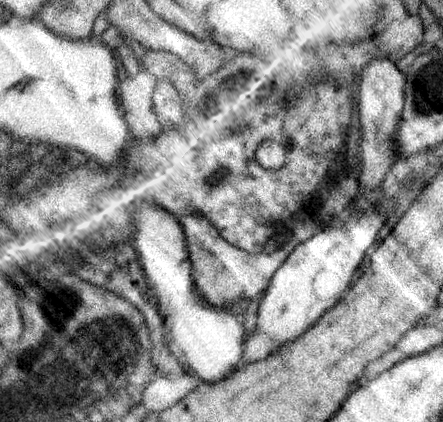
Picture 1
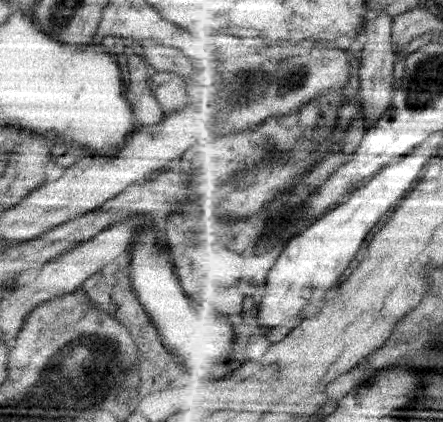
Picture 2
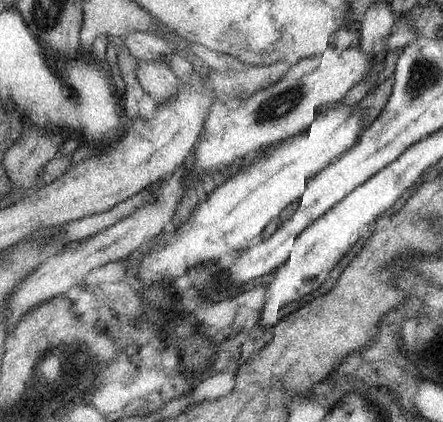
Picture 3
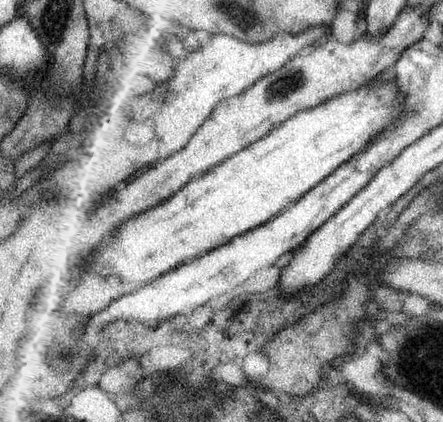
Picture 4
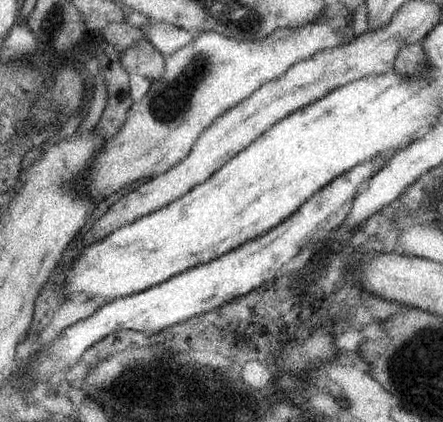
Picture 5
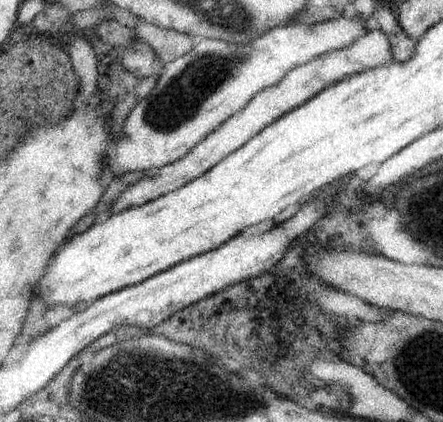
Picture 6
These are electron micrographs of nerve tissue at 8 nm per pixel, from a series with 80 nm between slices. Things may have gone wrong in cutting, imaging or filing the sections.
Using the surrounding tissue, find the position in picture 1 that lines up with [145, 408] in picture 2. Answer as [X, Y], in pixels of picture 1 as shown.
[146, 395]

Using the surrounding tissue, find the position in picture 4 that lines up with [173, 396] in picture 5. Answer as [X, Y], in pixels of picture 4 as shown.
[171, 396]

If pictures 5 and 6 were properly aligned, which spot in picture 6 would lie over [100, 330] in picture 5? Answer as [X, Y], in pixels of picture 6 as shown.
[98, 325]

